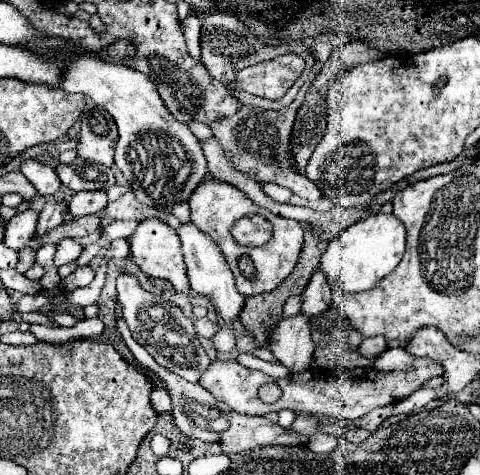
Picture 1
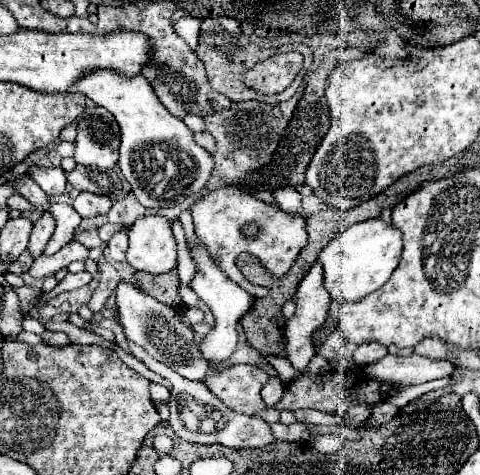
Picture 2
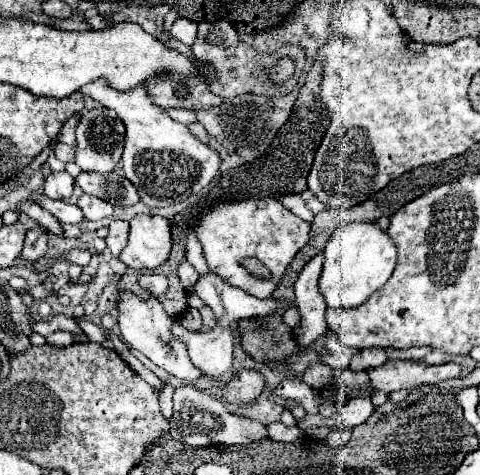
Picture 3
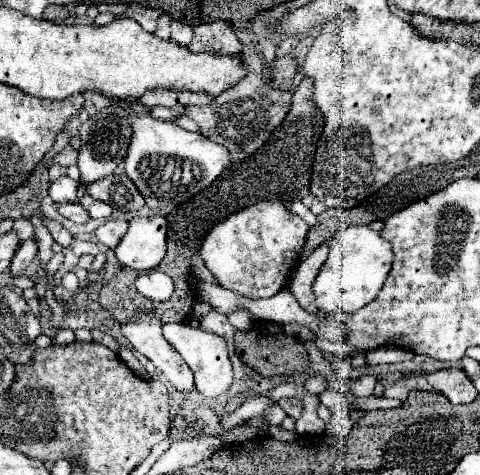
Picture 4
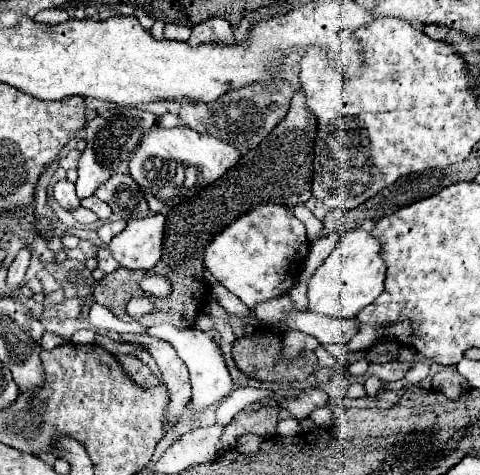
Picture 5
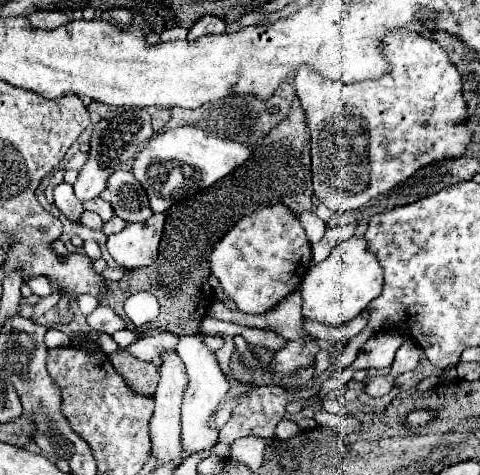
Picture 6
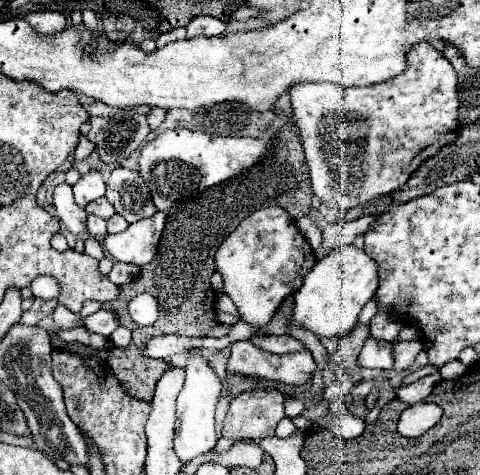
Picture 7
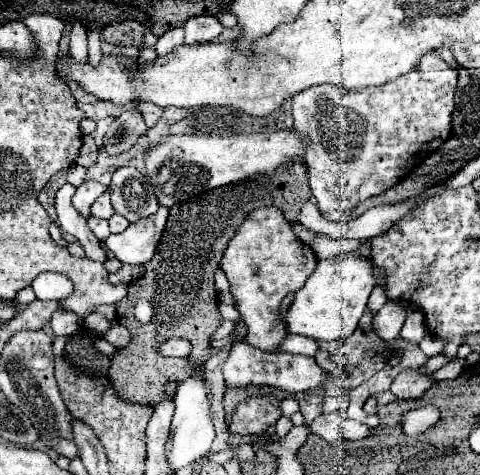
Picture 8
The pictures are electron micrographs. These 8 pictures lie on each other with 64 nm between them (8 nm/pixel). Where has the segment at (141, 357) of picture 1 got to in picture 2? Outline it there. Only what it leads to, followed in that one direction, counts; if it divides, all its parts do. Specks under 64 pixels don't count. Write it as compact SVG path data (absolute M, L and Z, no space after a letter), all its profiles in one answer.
M128 340L128 350L130 354L146 364L150 370L154 370L158 376L166 378L172 384L172 398L170 398L170 426L172 430L186 442L196 442L196 444L222 444L228 448L262 448L266 444L276 442L270 424L258 416L244 416L238 412L232 412L226 408L212 392L202 384L202 382L188 382L184 380L178 372L172 372L164 362L154 360L148 352L144 352L138 344Z

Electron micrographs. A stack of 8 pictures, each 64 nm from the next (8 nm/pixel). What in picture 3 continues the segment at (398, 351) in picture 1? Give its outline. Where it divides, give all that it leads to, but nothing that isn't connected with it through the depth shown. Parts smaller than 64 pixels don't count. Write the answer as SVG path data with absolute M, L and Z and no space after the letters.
M386 360L378 368L370 368L368 376L374 390L400 390L414 388L420 384L436 384L448 378L458 378L460 366L446 362L438 366L428 366L418 360Z

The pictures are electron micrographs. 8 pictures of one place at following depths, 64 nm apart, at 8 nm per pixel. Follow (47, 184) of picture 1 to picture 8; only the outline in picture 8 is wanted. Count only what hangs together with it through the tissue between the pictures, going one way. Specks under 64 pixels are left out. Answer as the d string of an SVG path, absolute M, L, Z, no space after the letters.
M64 184L60 186L60 190L56 192L56 214L58 214L58 224L64 232L76 236L76 240L84 246L86 256L98 262L106 260L106 254L100 246L100 240L92 234L92 230L86 224L86 218L72 206L72 194L74 194L74 186L72 184Z

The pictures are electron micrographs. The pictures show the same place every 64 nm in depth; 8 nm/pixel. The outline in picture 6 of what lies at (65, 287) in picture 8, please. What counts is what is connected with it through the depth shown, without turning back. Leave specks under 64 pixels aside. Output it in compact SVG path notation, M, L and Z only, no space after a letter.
M34 276L34 278L30 278L30 280L28 280L28 286L30 286L32 294L36 294L36 296L40 296L40 298L50 294L50 282L48 282L48 278L44 278L44 276Z

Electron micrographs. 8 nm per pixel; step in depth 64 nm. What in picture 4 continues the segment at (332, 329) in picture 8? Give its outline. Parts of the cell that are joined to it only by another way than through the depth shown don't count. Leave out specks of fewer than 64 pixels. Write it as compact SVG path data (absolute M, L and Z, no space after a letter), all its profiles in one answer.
M348 226L340 230L330 244L328 260L324 262L314 282L314 294L320 312L322 314L334 314L338 310L356 312L364 304L372 302L372 298L388 278L392 260L394 260L392 244L378 232L374 232L370 226Z

